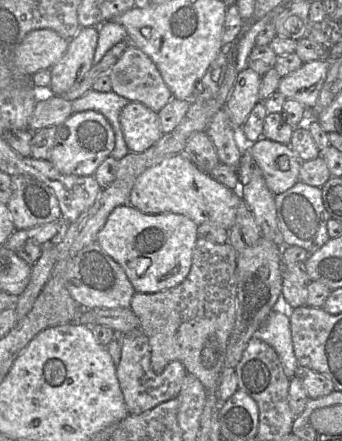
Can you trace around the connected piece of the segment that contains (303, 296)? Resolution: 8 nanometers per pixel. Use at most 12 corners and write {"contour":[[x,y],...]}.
{"contour":[[304,262],[283,267],[282,294],[307,306],[311,282]]}

